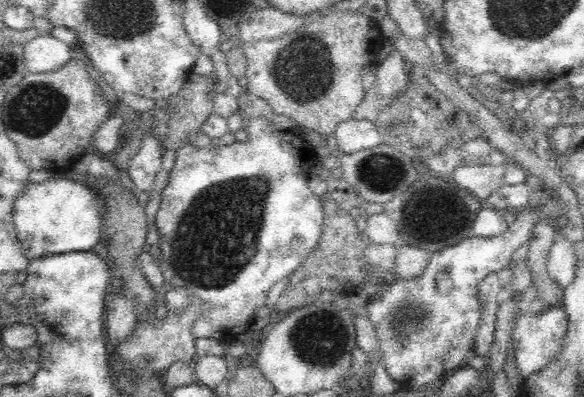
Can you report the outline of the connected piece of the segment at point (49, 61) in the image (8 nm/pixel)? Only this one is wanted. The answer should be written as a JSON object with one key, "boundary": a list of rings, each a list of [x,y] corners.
{"boundary":[[[42,32],[41,36],[26,42],[23,48],[25,70],[32,74],[54,72],[72,59],[70,46],[54,38],[50,32]]]}

